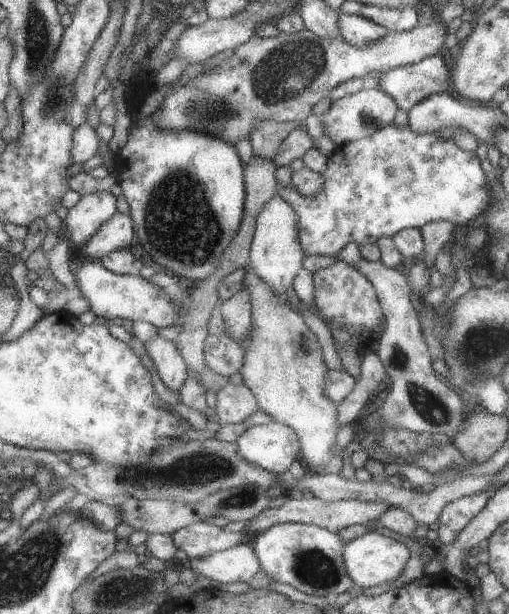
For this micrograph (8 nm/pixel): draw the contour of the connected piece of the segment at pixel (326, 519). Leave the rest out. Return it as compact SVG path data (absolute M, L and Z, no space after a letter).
M284 497L284 504L281 504L279 507L267 507L247 521L247 525L245 525L247 534L242 538L242 541L244 542L245 539L251 537L253 533L255 534L255 531L281 522L301 522L326 529L327 531L336 532L339 529L343 529L343 527L349 527L349 525L361 525L377 519L389 507L399 508L399 505L389 505L389 503L375 501L375 499L373 501L359 501L359 499L353 499L353 497L341 500L322 500L315 497L309 499Z

